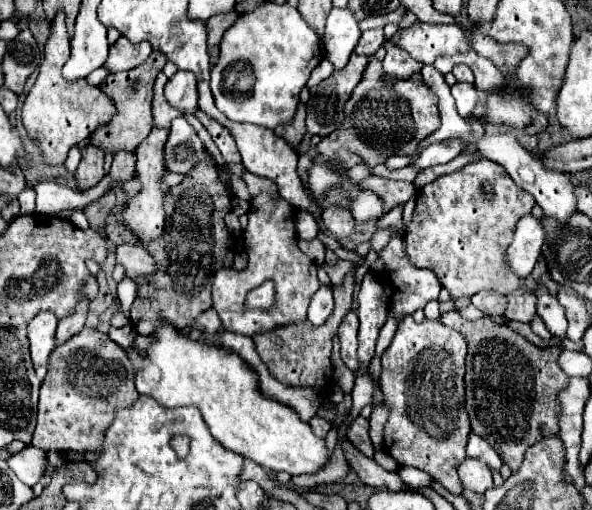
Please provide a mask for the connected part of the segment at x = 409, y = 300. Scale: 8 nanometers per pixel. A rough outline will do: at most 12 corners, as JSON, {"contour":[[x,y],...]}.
{"contour":[[398,235],[376,279],[396,319],[438,299],[438,277],[406,263]]}

